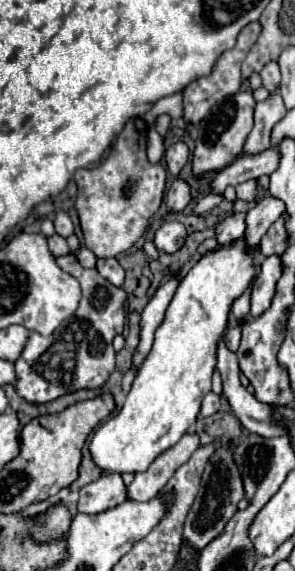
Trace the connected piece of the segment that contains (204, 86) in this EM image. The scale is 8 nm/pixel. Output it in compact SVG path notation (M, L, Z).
M259 22L247 24L247 26L239 32L239 36L237 36L237 44L235 44L231 50L225 50L225 52L217 58L217 62L215 62L211 74L193 80L193 82L183 90L183 98L185 98L185 114L183 114L183 118L185 118L187 122L197 124L199 120L205 118L205 114L211 110L211 106L213 106L217 100L221 100L221 98L225 98L225 96L231 96L231 94L235 94L235 92L241 88L241 62L245 60L247 52L251 50L251 46L253 46L255 40L259 38L259 34L261 34L261 24L259 24Z

